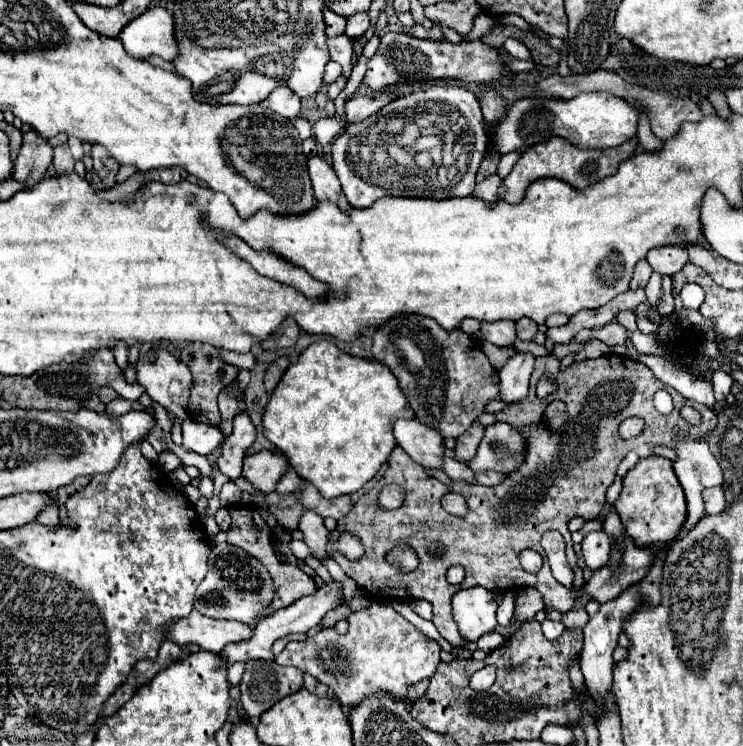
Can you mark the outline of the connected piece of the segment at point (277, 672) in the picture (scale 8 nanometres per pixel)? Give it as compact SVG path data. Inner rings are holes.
M253 659L247 661L239 689L243 709L251 719L259 719L277 701L303 689L303 671L281 667L275 661Z

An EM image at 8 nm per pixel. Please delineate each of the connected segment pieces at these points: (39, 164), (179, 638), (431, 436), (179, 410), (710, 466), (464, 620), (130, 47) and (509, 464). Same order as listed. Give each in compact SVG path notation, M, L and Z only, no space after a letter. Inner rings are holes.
M27 131L23 135L19 157L15 159L13 179L27 183L27 187L33 187L45 177L51 159L53 159L53 147L49 145L49 141L37 135L37 131Z
M195 609L191 611L189 617L173 623L167 633L167 639L175 641L181 647L187 643L197 643L201 649L213 653L221 653L225 645L239 643L251 637L253 637L253 627L239 621L211 619Z
M399 419L395 423L395 439L397 445L419 465L429 469L443 467L443 437L419 423L417 419Z
M167 349L159 351L155 365L149 365L147 357L137 363L137 381L145 387L145 393L177 421L189 419L187 407L193 377L189 367L179 363Z
M675 437L675 451L677 451L679 459L673 463L673 469L675 469L675 475L677 475L679 483L681 483L681 487L683 487L683 491L685 491L687 519L685 519L683 529L673 537L673 541L669 545L683 539L685 533L691 531L695 527L695 523L705 517L705 505L703 505L703 499L701 499L701 491L707 489L707 487L723 485L723 471L719 467L719 461L713 457L713 453L709 451L709 445L701 437L699 439L679 439L679 437Z
M483 587L461 589L453 595L453 617L461 635L465 635L469 641L477 641L481 635L495 629L495 611L495 593Z
M155 5L137 19L133 19L121 31L119 39L123 41L125 51L131 57L149 59L151 55L159 55L165 61L173 61L179 55L173 31L173 15L165 7Z
M493 423L485 429L477 455L469 461L473 471L499 471L509 475L525 463L525 437L509 423Z

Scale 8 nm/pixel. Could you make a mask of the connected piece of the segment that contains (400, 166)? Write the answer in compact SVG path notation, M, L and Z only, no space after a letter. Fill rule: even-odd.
M455 87L455 101L453 105L457 111L467 119L469 127L475 133L475 145L469 153L467 167L461 169L449 169L449 181L445 185L431 185L427 179L427 173L421 167L407 167L407 161L397 163L395 159L395 139L393 139L393 121L395 121L395 103L389 103L383 107L377 115L371 115L369 119L361 123L349 123L345 131L335 139L331 145L331 165L337 171L339 183L343 187L343 193L351 207L371 207L377 199L387 195L407 195L407 197L433 197L433 199L445 199L445 197L471 197L475 187L475 175L477 169L489 149L489 135L483 125L483 115L477 103L477 97L463 89Z

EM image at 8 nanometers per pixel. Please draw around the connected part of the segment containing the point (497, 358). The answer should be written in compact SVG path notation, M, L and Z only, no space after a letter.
M491 343L487 345L487 357L489 357L489 361L491 361L491 363L505 363L513 353L515 353L515 349L513 349L513 347L499 349L499 347L491 345Z

